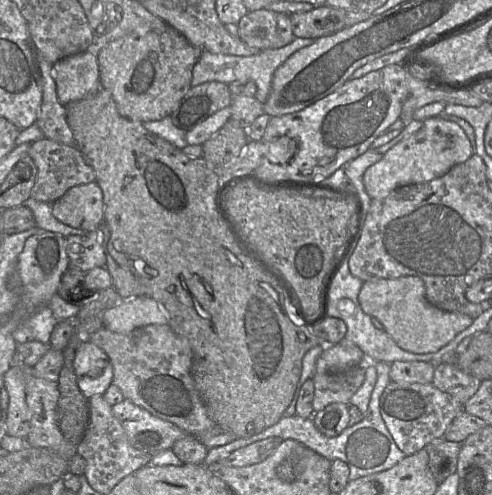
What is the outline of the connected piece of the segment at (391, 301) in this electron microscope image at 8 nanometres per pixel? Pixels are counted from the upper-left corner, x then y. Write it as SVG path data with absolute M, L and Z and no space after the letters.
M417 276L365 281L358 301L366 314L381 322L383 329L400 348L414 354L437 352L474 320L466 314L447 312L433 306L426 298L423 280Z

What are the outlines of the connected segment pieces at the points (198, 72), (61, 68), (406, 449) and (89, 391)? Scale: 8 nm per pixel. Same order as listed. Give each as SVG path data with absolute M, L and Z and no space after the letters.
M295 37L293 41L284 47L259 51L251 56L236 56L202 51L198 61L192 70L191 86L197 86L204 82L217 81L230 84L234 81L251 80L255 82L257 90L255 98L265 103L271 90L272 78L276 69L284 63L293 53L313 44L315 39Z
M94 49L65 57L53 65L56 92L60 103L67 104L95 94L100 88L99 65Z
M390 381L380 398L381 416L396 445L405 455L412 455L431 442L443 439L447 428L461 411L463 405L433 383Z
M85 338L74 358L77 384L86 398L103 395L113 383L113 366L108 355Z

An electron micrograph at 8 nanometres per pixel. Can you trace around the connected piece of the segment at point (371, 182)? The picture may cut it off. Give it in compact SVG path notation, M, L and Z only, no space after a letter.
M430 117L423 121L418 131L401 140L380 161L366 169L363 175L364 187L371 199L381 199L402 186L439 178L473 154L466 133L457 123L440 117Z

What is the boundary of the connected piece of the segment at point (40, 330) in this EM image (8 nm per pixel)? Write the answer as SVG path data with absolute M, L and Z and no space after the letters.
M43 306L15 329L13 337L18 344L30 341L49 344L52 331L58 322L50 307Z

